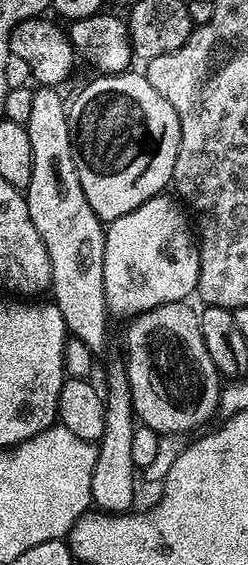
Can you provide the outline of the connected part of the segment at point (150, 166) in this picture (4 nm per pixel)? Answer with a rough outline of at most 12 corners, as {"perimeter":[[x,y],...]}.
{"perimeter":[[145,74],[69,104],[80,186],[109,225],[171,186],[176,109]]}

